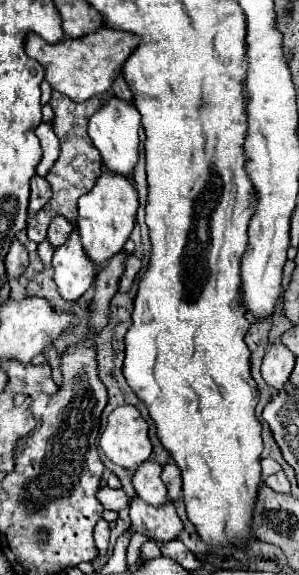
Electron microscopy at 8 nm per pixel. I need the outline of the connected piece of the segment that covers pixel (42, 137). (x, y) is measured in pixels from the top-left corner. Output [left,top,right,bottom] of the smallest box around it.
[36,122,60,176]

